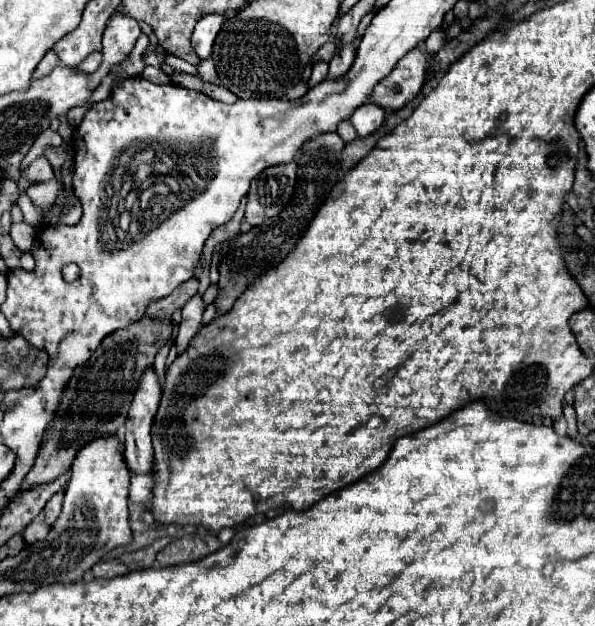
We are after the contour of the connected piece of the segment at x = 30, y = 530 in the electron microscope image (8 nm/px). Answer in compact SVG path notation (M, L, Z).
M31 521L25 531L23 531L23 539L25 543L35 543L35 541L43 541L49 531L51 531L53 525L47 525L47 523L39 523L39 521Z

